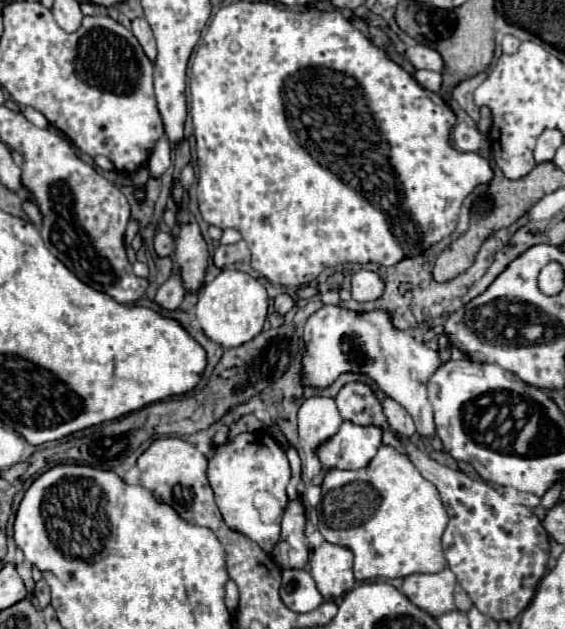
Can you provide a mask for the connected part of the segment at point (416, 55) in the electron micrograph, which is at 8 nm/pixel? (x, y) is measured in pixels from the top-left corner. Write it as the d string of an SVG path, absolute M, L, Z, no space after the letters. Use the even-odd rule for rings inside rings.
M425 45L409 47L405 59L409 59L415 69L429 69L429 71L437 71L437 73L441 73L441 69L443 69L443 57L435 49L425 47Z

